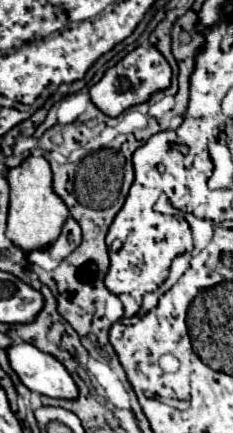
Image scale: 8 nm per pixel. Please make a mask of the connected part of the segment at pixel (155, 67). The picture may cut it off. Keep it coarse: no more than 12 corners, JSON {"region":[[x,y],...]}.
{"region":[[152,45],[110,67],[90,99],[118,117],[170,85],[172,69]]}

